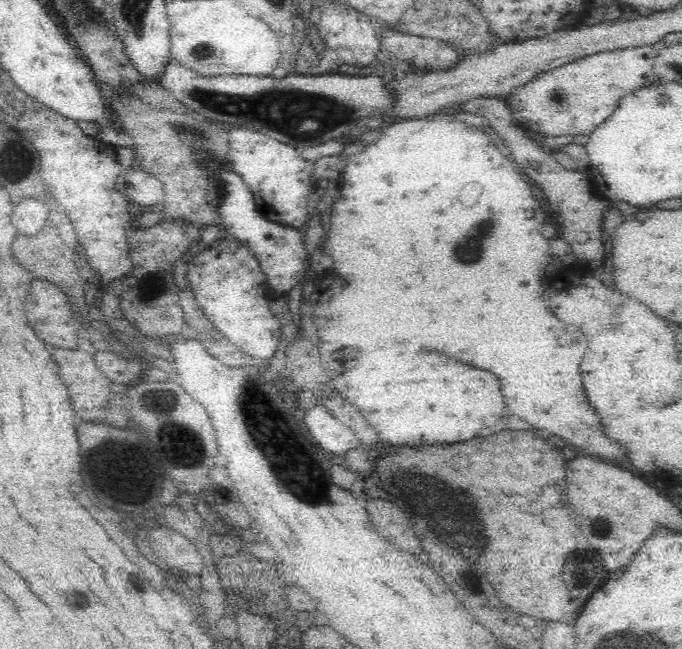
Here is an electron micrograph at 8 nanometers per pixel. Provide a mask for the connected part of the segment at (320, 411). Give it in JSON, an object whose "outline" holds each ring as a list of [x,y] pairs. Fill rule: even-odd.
{"outline":[[[316,402],[314,408],[304,416],[304,422],[315,442],[318,442],[328,454],[348,454],[350,450],[360,448],[356,434],[334,418],[324,404]]]}

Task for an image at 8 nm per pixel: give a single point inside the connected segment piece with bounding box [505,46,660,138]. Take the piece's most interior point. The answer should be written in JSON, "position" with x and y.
{"position":[575,99]}

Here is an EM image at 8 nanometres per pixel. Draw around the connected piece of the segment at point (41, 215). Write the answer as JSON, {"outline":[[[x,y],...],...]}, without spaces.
{"outline":[[[30,198],[20,202],[12,212],[12,224],[18,228],[18,234],[38,234],[48,220],[48,206]]]}

